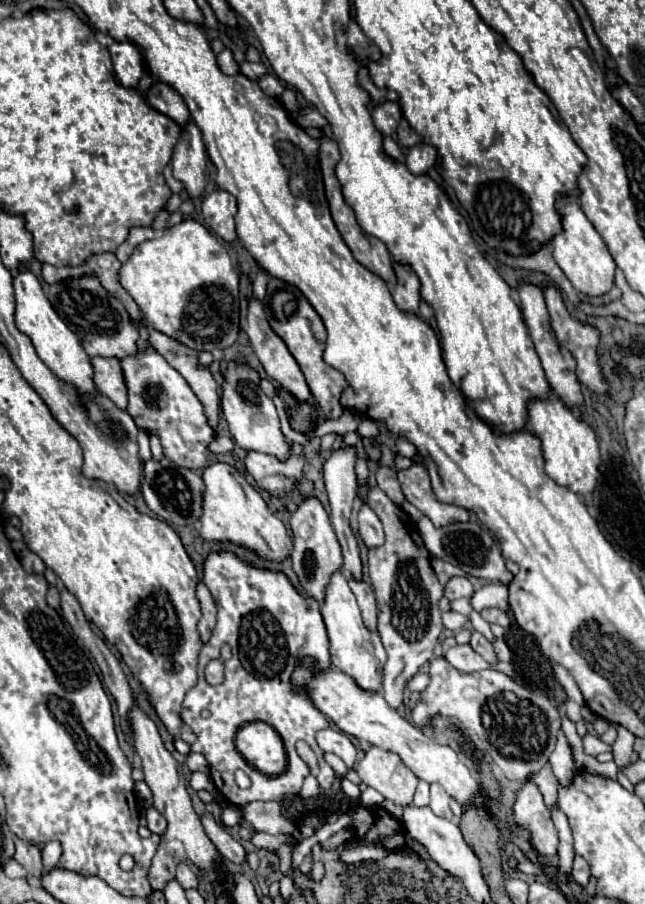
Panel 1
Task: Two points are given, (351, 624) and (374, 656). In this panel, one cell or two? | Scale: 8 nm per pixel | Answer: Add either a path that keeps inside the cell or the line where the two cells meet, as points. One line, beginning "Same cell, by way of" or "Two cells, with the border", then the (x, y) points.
Same cell, by way of (353, 653)

